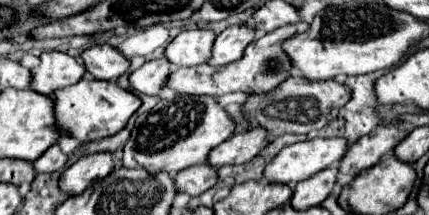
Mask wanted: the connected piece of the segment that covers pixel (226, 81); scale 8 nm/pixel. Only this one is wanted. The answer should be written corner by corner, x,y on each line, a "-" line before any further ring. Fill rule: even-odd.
296,22
296,24
286,24
270,34
264,34
262,38
258,38
256,42
250,42
248,48
244,50
244,56
228,66
192,66
192,68
176,68
170,72
168,80
166,80
166,88
172,88
176,94
182,96
222,96
222,94
230,94
230,92
256,92
262,94
274,86
278,86
282,80
286,80
292,72
290,66
290,58
286,58
286,54
282,54
282,42
286,38
292,38
294,34
300,34
302,30
306,30
308,24
306,22

